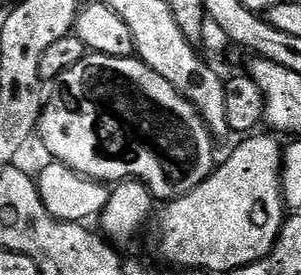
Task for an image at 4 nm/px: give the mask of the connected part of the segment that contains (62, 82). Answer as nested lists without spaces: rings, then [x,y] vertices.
[[[90,53],[76,67],[60,74],[54,94],[42,106],[37,136],[53,160],[64,163],[81,177],[99,183],[139,181],[150,190],[152,198],[165,203],[192,191],[214,172],[216,139],[194,105],[184,99],[152,67],[133,57],[113,57]]]

